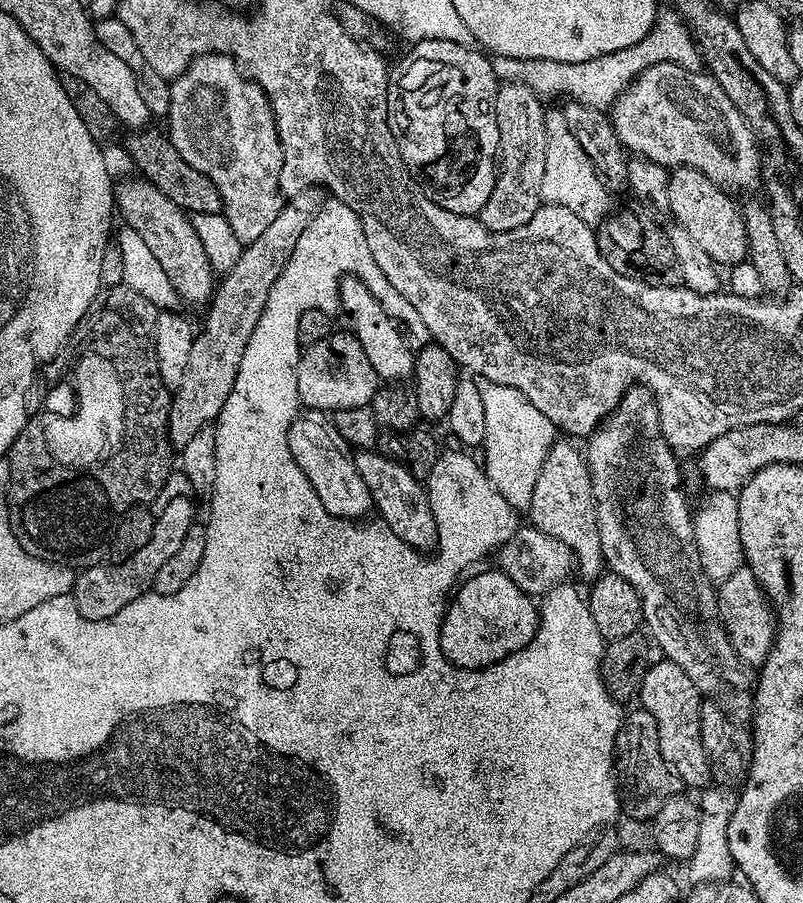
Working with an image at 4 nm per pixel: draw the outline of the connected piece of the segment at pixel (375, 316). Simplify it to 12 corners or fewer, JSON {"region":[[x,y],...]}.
{"region":[[358,277],[340,281],[343,315],[381,381],[416,365],[401,325]]}

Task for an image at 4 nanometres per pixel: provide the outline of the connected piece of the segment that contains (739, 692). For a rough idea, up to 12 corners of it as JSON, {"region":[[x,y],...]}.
{"region":[[629,388],[587,437],[607,571],[705,701],[752,714],[677,453]]}

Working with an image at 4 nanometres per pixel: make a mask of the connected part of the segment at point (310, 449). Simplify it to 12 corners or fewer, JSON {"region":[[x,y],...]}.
{"region":[[304,410],[288,449],[331,516],[359,521],[370,490],[329,413]]}

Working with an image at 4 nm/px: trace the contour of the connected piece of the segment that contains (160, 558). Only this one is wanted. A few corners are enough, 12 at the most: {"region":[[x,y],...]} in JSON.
{"region":[[187,495],[155,516],[150,542],[92,564],[70,595],[86,619],[110,618],[151,589],[182,547]]}

